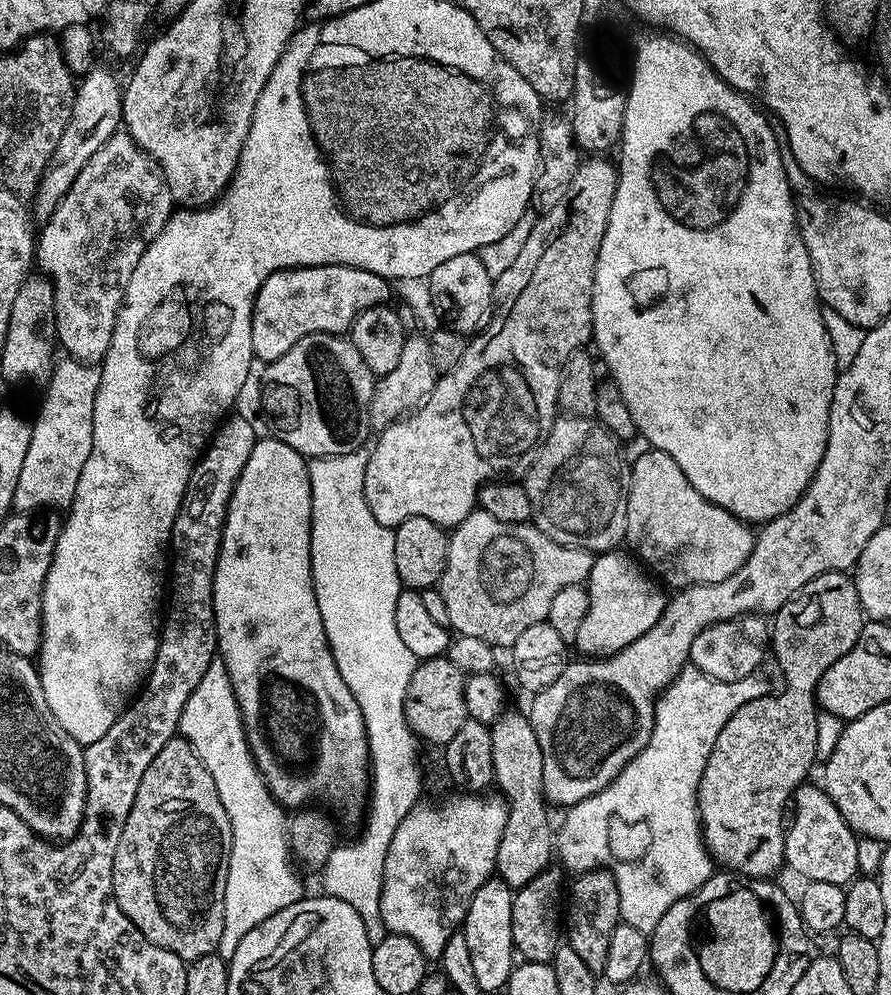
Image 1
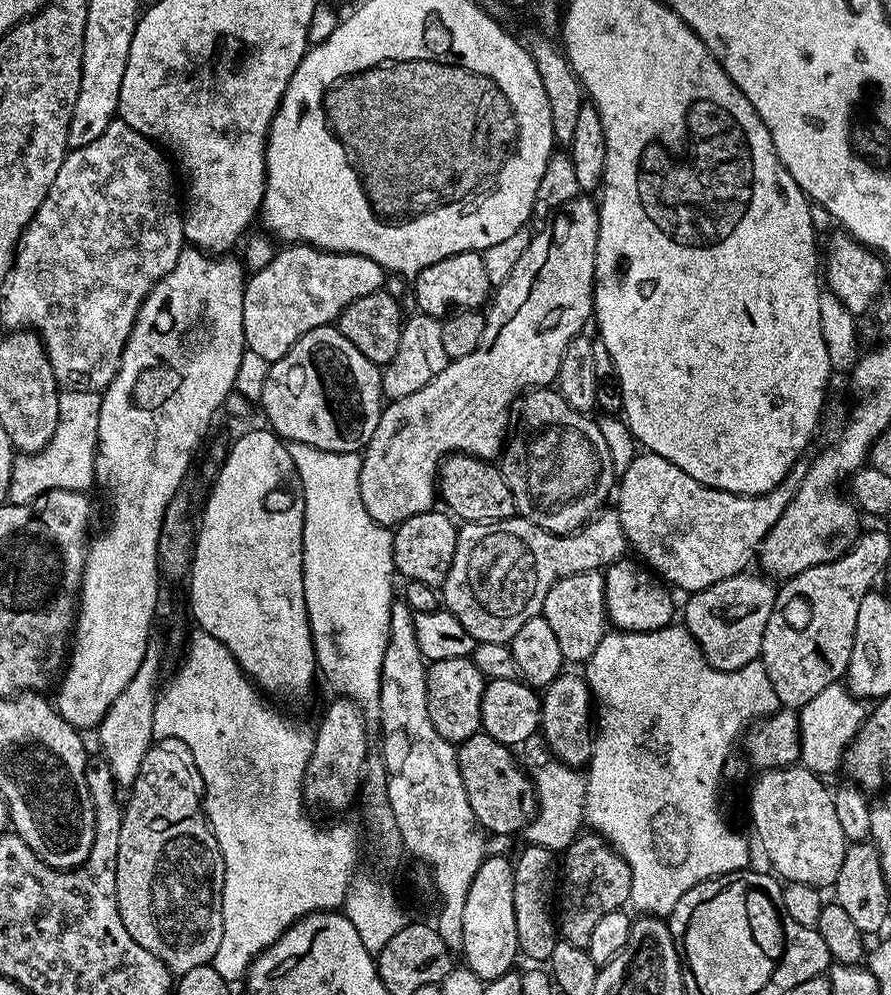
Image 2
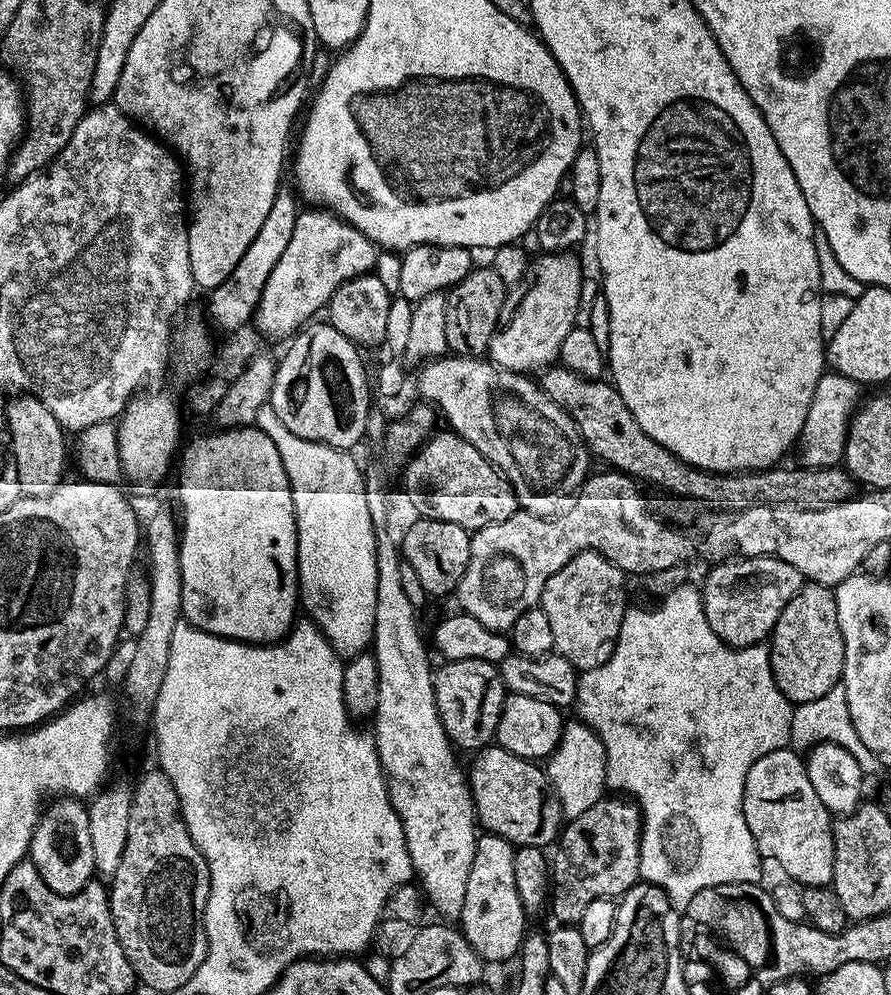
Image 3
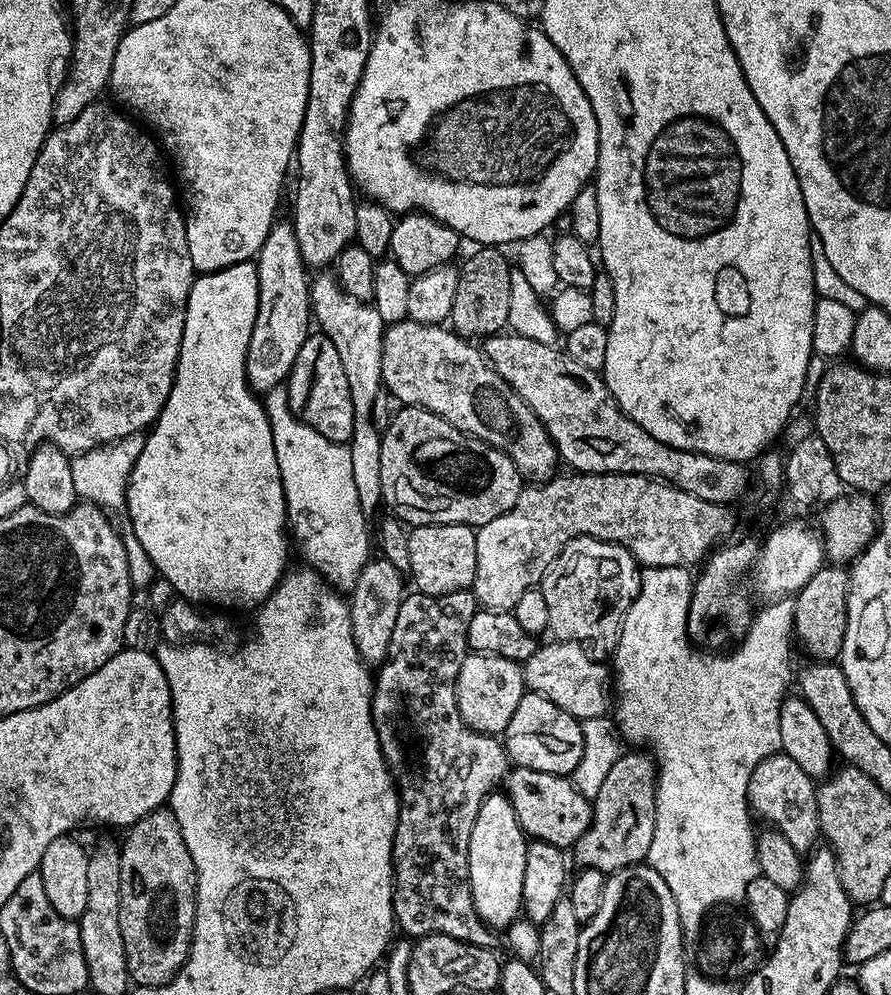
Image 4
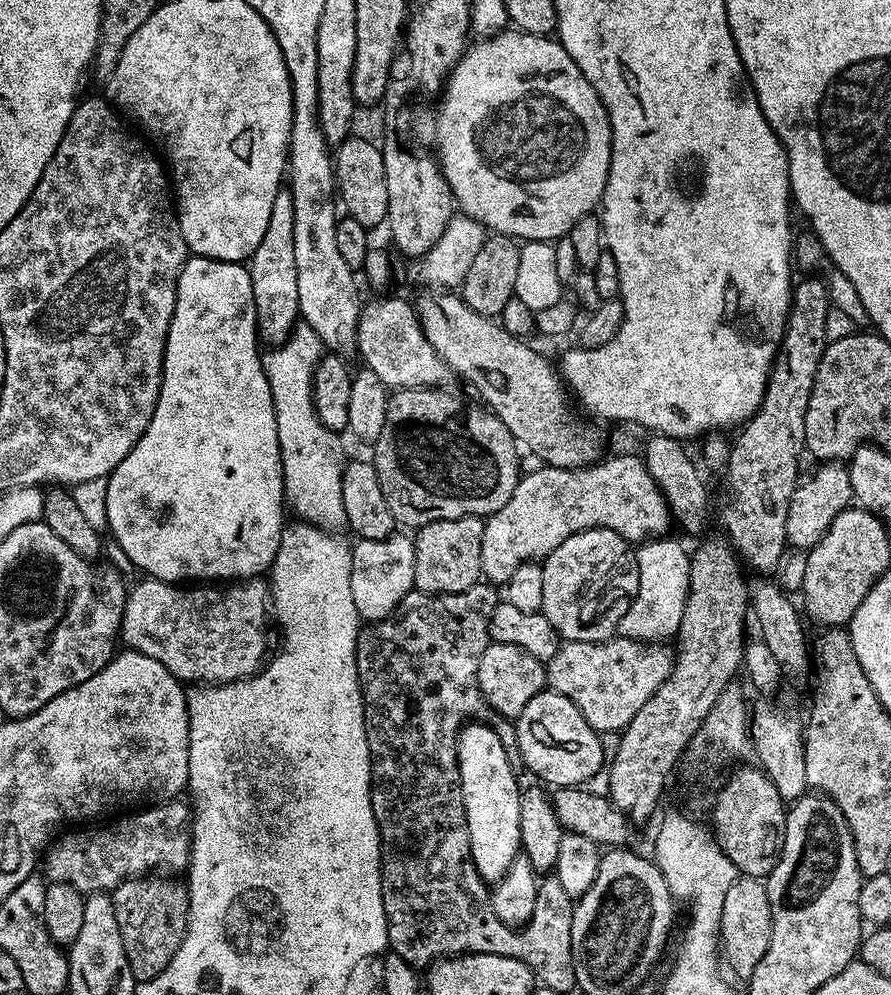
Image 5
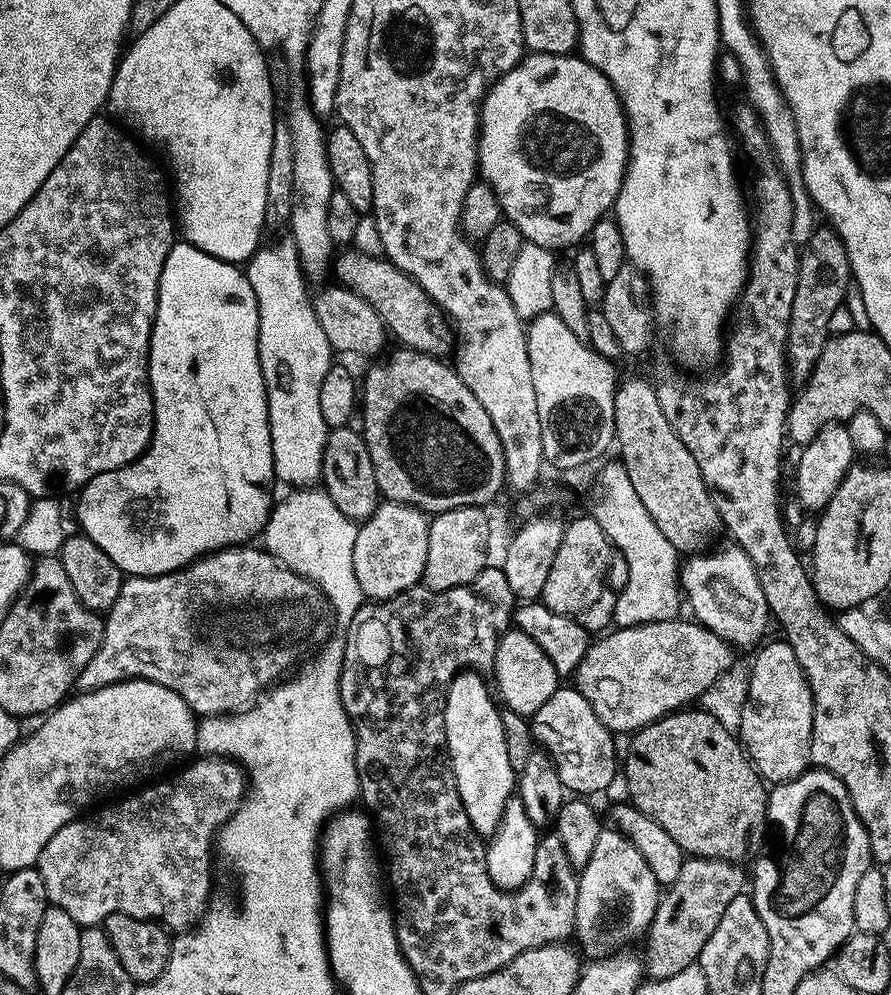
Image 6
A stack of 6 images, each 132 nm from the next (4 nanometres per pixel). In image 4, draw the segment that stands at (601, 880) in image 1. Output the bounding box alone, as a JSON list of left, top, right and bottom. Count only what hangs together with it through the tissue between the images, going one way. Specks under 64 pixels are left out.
[570,751,658,874]

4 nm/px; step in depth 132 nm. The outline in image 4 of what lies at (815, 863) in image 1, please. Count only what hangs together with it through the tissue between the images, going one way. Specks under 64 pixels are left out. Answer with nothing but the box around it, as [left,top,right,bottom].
[748,754,822,854]

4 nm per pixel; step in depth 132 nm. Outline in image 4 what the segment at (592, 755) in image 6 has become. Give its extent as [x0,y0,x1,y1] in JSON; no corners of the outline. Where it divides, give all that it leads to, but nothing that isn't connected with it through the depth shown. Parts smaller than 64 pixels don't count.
[502,691,583,777]

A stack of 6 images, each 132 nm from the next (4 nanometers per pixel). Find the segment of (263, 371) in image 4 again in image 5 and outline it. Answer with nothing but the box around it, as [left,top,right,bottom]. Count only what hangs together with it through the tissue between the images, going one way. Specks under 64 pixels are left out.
[246,190,300,345]

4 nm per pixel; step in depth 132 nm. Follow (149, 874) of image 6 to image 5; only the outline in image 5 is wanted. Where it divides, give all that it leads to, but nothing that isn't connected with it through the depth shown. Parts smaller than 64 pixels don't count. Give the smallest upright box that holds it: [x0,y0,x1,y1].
[42,798,192,894]

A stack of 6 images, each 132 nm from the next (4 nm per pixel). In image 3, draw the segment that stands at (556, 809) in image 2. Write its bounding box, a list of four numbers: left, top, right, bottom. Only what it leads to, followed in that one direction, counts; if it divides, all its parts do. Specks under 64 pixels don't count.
[546,718,606,819]

